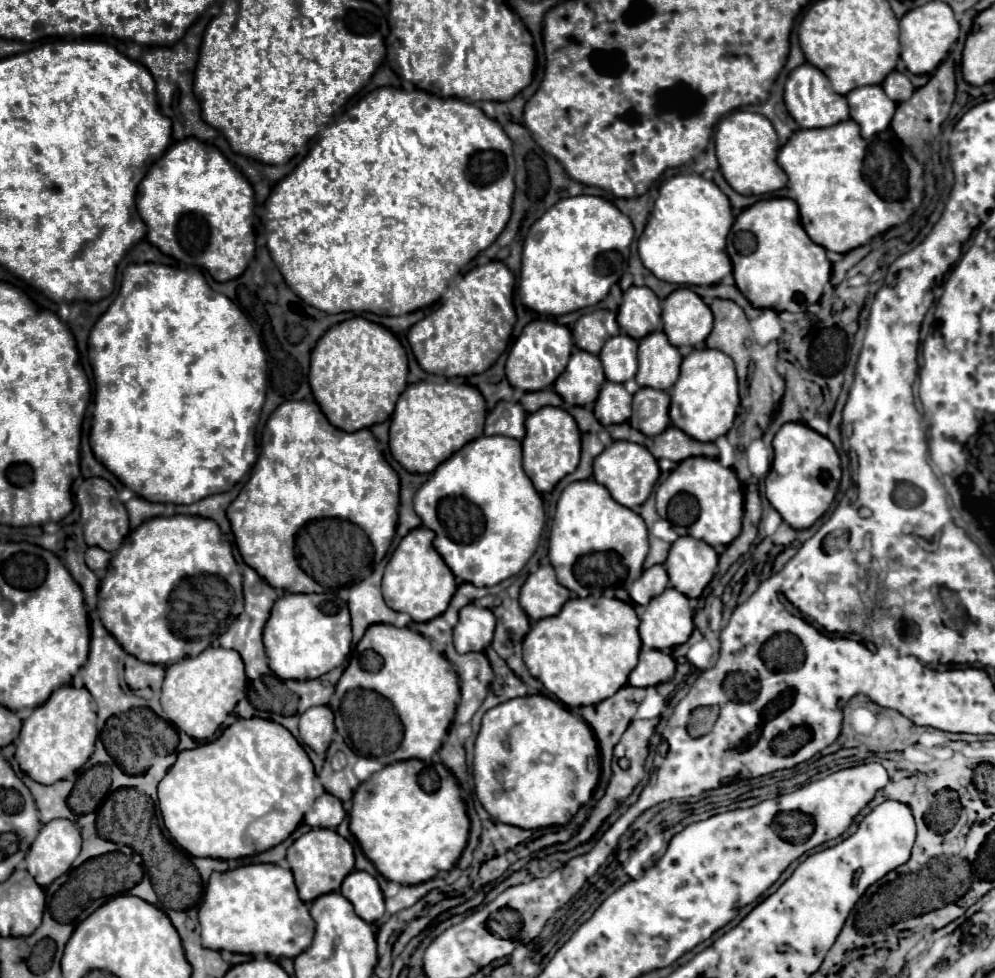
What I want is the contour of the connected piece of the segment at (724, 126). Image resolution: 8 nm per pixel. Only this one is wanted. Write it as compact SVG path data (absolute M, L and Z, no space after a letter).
M742 110L732 112L726 118L722 118L722 122L718 124L714 142L716 142L716 156L720 162L720 170L726 182L730 182L730 186L738 190L738 194L758 196L784 188L788 178L786 172L776 162L780 148L778 136L772 122L766 116Z

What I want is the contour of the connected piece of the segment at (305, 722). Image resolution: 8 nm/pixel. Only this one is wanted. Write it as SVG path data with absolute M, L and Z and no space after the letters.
M312 706L300 714L300 738L316 754L324 754L334 736L334 714L328 706Z

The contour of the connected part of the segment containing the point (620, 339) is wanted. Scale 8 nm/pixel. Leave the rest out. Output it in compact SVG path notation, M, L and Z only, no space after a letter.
M618 334L610 338L602 352L598 354L604 366L604 374L610 382L626 382L634 378L638 362L636 362L638 342L626 334Z

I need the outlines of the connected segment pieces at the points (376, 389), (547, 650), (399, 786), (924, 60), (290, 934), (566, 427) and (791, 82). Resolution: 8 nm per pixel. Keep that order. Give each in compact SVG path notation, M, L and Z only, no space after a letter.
M350 318L332 326L314 346L310 388L326 418L340 430L354 432L390 418L398 394L406 388L408 358L398 338L366 318Z
M590 594L585 598L573 595L562 606L560 614L534 622L534 626L524 638L522 648L524 648L524 664L528 672L534 678L538 678L546 686L546 690L554 694L560 702L564 702L570 708L578 708L578 706L602 702L610 698L610 694L616 694L628 682L630 670L638 664L640 646L642 642L638 636L638 616L634 608L618 598Z
M418 759L394 762L372 774L354 792L354 806L350 812L350 832L360 842L364 854L372 860L384 878L398 884L420 884L434 878L442 870L452 870L466 846L470 832L470 820L466 816L456 778L446 776L434 792L426 792L418 784L418 774L424 770L422 762Z
M928 2L920 8L906 12L900 18L900 44L902 44L902 60L912 74L930 74L936 66L948 56L950 46L958 40L960 26L954 18L954 12L946 2Z
M246 864L226 872L214 872L206 886L202 904L198 904L198 922L202 928L202 946L210 950L228 950L240 954L266 954L272 958L296 958L314 938L314 920L300 900L292 872L278 864Z
M544 406L526 418L524 448L524 470L534 482L538 492L550 492L566 474L574 472L580 462L580 430L576 420L562 408Z
M808 62L790 72L786 80L786 88L784 88L784 102L786 102L790 116L798 122L800 128L826 128L826 126L834 126L850 118L846 98L836 94L828 78L816 66Z

